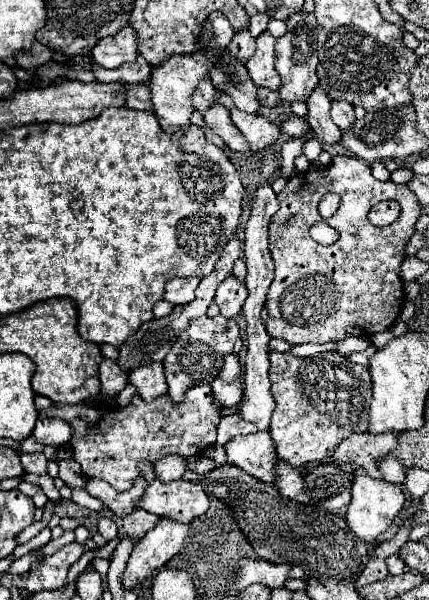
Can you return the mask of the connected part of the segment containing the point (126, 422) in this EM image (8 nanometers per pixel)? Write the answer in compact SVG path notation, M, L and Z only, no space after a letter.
M197 385L185 393L185 401L181 401L181 405L173 405L173 401L169 401L169 393L153 401L145 401L141 395L133 395L127 407L119 407L117 411L101 407L101 415L97 405L77 403L51 405L47 409L41 409L39 417L57 417L71 425L73 437L69 439L69 447L73 451L73 459L81 465L87 477L103 479L113 489L127 491L133 485L133 479L139 475L139 459L153 463L169 453L193 457L215 445L221 409L213 405L211 387Z

